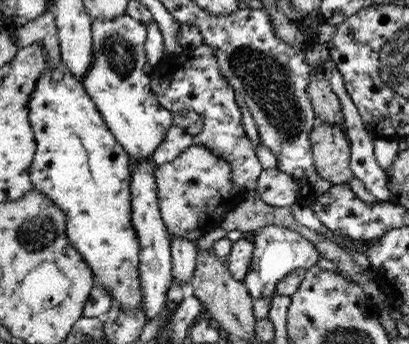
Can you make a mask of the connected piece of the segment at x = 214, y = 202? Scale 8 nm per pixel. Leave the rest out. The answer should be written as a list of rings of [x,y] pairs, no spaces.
[[[192,145],[176,160],[157,165],[156,181],[161,217],[166,219],[171,237],[180,235],[195,243],[212,226],[218,226],[222,218],[241,203],[246,193],[234,186],[232,163],[215,155],[206,145]]]

